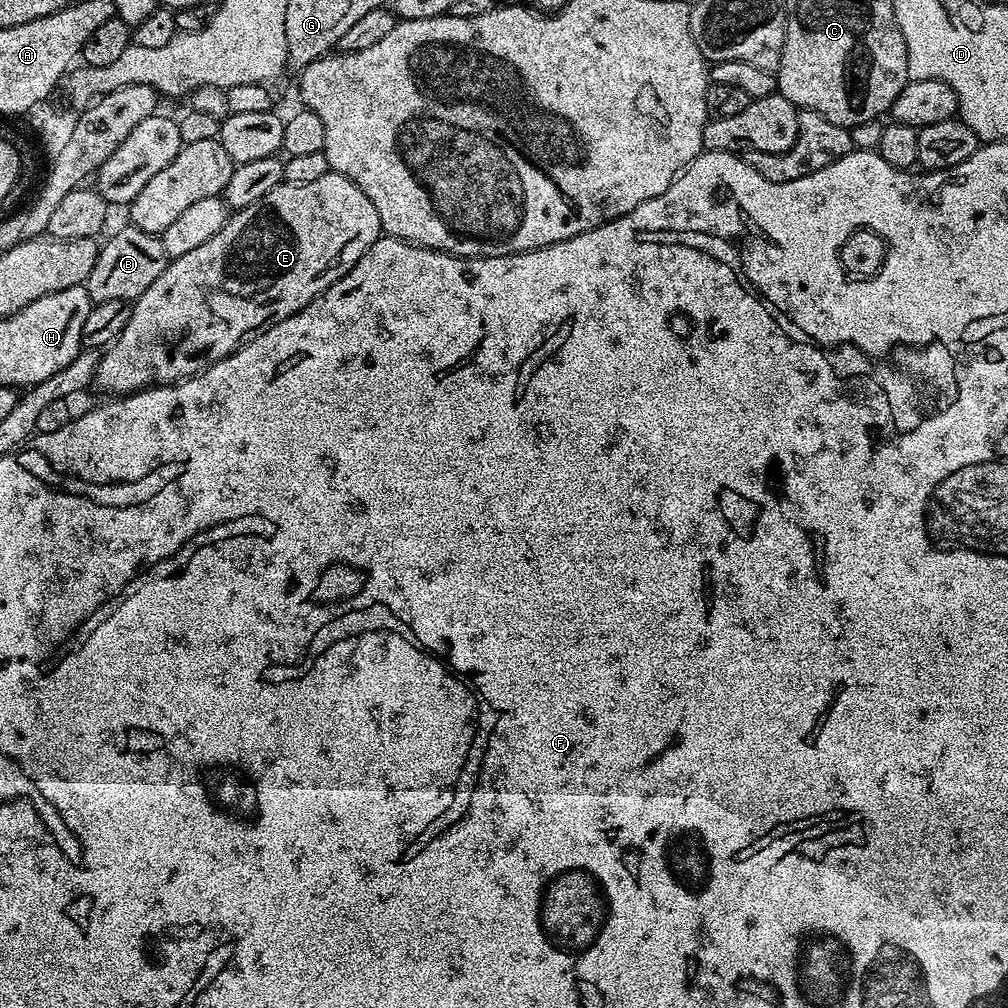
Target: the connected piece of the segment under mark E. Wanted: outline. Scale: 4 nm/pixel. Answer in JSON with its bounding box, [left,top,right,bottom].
[95,170,381,394]

